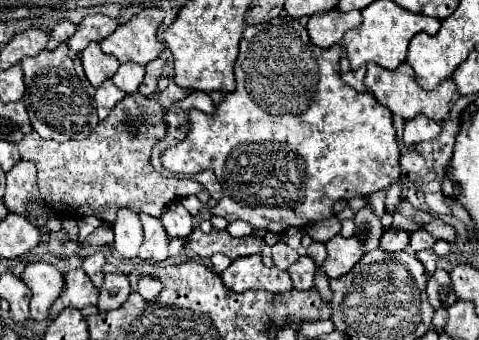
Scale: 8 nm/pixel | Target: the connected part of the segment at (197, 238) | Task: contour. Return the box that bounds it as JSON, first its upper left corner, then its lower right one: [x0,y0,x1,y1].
[185,229,265,259]

